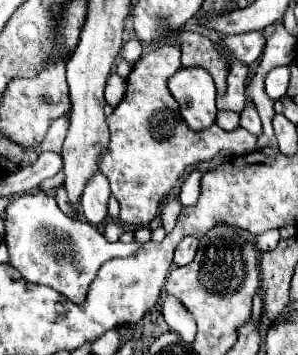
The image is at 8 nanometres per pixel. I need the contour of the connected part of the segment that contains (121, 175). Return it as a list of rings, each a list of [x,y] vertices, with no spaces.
[[[163,44],[161,48],[149,52],[143,56],[131,70],[127,78],[127,92],[123,102],[113,110],[111,116],[107,116],[107,126],[109,126],[109,146],[103,150],[99,158],[99,170],[109,178],[111,182],[111,192],[119,202],[121,208],[121,222],[125,224],[149,224],[165,200],[165,196],[171,192],[171,188],[181,180],[185,174],[185,168],[201,162],[201,160],[211,160],[219,150],[229,150],[235,156],[249,154],[255,150],[257,136],[247,132],[245,128],[237,128],[233,132],[225,132],[217,124],[209,126],[203,132],[189,130],[189,126],[183,122],[181,114],[177,110],[177,100],[171,96],[167,90],[167,78],[173,76],[181,68],[181,50],[177,44]]]

